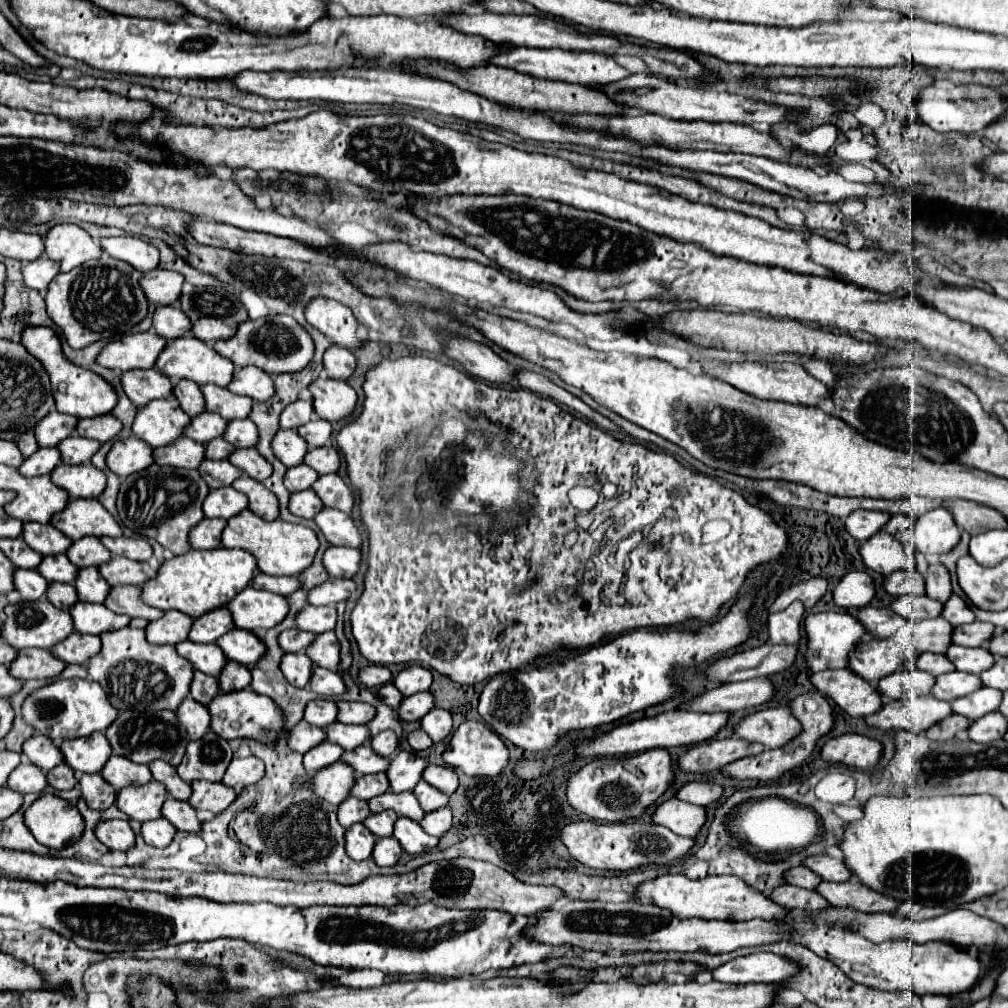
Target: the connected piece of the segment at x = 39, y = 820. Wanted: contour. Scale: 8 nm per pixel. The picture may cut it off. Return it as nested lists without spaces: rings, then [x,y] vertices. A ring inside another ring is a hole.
[[[42,795],[30,805],[24,821],[38,843],[56,851],[78,841],[84,833],[84,819],[76,805],[54,795]]]

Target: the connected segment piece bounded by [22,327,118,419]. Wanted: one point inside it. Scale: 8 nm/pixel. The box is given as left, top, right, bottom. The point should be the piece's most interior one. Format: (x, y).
(77, 391)

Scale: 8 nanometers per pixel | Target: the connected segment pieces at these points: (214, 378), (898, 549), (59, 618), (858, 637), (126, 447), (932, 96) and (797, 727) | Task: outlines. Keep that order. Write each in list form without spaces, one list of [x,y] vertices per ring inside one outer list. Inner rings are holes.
[[[180,337],[180,339],[168,343],[166,351],[162,351],[162,355],[158,357],[156,369],[162,371],[166,377],[170,377],[174,383],[178,383],[180,379],[190,379],[190,381],[196,381],[198,385],[214,383],[214,385],[226,387],[234,377],[234,363],[230,363],[226,357],[218,355],[210,345],[202,343],[196,337]]]
[[[878,531],[874,537],[864,541],[860,547],[860,555],[868,569],[882,573],[884,577],[894,571],[902,571],[908,565],[904,545],[886,531]]]
[[[48,599],[26,601],[26,603],[10,603],[4,611],[6,611],[6,621],[4,621],[2,637],[4,637],[6,643],[10,643],[16,649],[26,649],[26,647],[52,649],[56,643],[60,643],[70,633],[74,633],[74,621],[72,621],[70,613],[56,609]]]
[[[826,611],[826,613],[808,615],[804,619],[804,627],[806,627],[806,633],[808,633],[808,653],[806,653],[806,661],[808,661],[808,667],[814,673],[816,671],[826,671],[826,669],[848,667],[850,651],[854,651],[854,647],[868,635],[866,629],[864,629],[864,625],[858,621],[858,617],[854,617],[850,613]]]
[[[132,435],[126,441],[114,443],[112,451],[106,457],[106,463],[112,473],[116,473],[118,477],[126,477],[126,475],[132,475],[136,471],[150,467],[154,463],[152,451],[154,449],[148,443]]]
[[[932,85],[920,91],[916,99],[916,111],[922,117],[922,121],[936,131],[970,133],[970,131],[980,131],[982,127],[988,127],[994,119],[998,119],[1006,111],[1006,101],[996,87],[978,87],[978,93],[974,93],[974,89],[964,85],[958,85],[952,89]]]
[[[788,707],[762,709],[750,717],[744,717],[742,723],[736,727],[738,737],[762,743],[768,749],[784,747],[800,733],[802,725]]]

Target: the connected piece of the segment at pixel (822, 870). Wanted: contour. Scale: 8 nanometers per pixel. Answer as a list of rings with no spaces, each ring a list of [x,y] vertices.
[[[814,855],[814,857],[808,857],[804,861],[804,865],[808,869],[812,869],[814,873],[818,873],[824,881],[838,881],[838,883],[844,883],[844,881],[850,881],[852,879],[852,873],[850,869],[846,867],[844,859],[834,859],[834,857],[828,857],[828,855]]]

